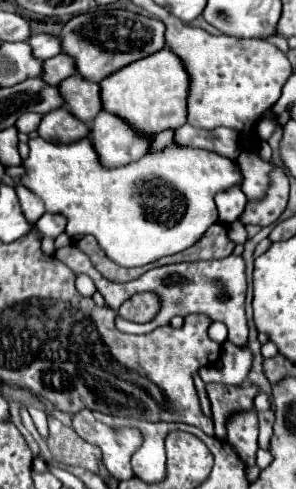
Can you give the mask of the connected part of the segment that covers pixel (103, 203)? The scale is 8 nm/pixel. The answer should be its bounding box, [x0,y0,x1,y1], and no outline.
[22,138,242,266]

